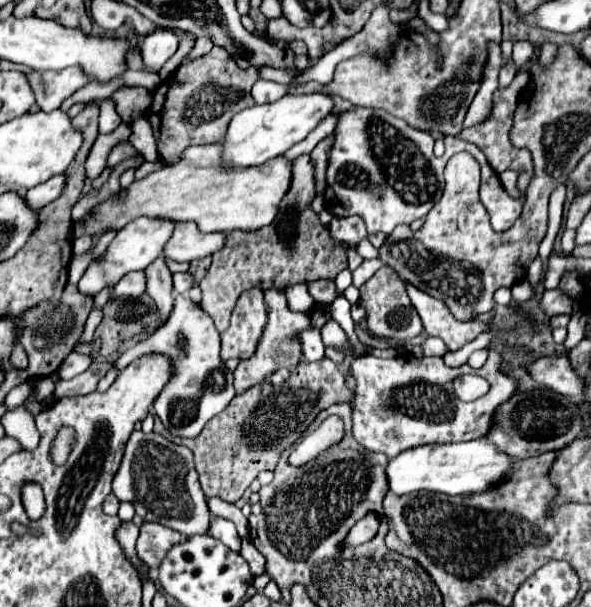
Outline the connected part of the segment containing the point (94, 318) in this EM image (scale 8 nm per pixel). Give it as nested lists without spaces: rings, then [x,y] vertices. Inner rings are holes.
[[[96,307],[96,309],[92,309],[92,313],[90,313],[88,321],[86,321],[86,331],[84,331],[80,341],[90,341],[92,335],[94,335],[94,329],[100,325],[100,321],[102,321],[102,309]]]

